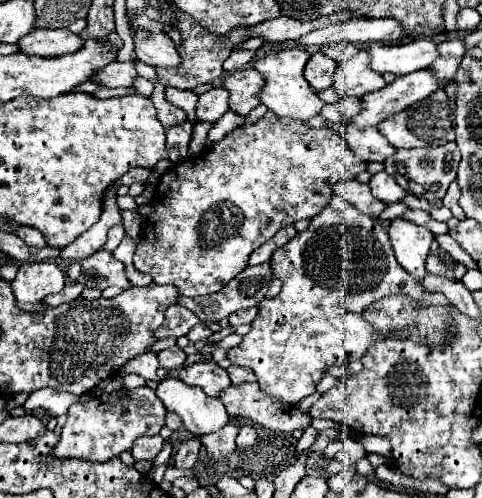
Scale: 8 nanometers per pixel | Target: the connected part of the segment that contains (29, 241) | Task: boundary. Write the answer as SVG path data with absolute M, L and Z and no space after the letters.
M18 227L18 229L16 229L16 235L18 235L26 245L34 245L34 247L46 247L46 245L48 245L46 239L44 239L44 235L42 235L38 229L34 229L34 227Z

